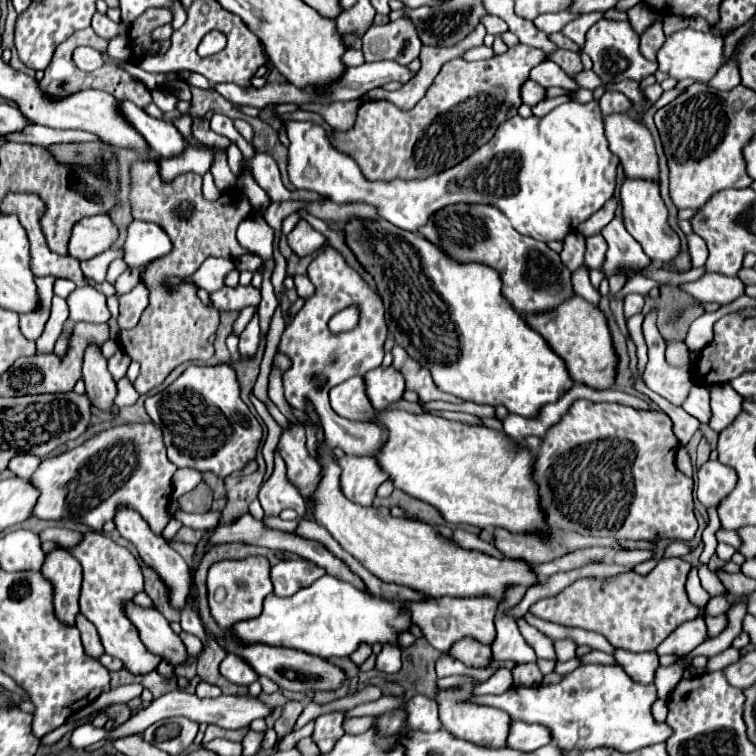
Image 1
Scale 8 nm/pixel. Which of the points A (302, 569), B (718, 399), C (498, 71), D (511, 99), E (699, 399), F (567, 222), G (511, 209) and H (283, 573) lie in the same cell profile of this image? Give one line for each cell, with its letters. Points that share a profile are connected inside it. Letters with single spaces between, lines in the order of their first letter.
A H
B
C D
E
F G

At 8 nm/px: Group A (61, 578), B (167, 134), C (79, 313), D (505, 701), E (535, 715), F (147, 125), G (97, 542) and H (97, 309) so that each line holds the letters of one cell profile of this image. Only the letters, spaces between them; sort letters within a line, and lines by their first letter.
A
B F
C H
D E
G

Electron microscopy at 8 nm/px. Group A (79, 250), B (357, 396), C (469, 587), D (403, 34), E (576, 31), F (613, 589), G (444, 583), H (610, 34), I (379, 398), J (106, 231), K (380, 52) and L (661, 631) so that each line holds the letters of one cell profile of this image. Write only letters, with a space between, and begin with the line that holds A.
A J
B
C G
D K
E
F L
H
I

